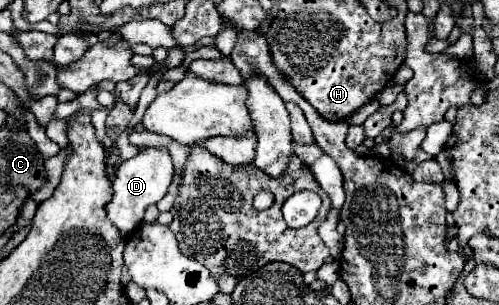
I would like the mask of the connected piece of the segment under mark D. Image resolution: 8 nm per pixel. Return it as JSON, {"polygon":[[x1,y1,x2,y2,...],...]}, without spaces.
{"polygon":[[141,149,137,157,125,161,113,179,113,199,105,205,109,221,119,229,121,235,131,235,141,223,143,213,149,205,161,201,173,179,173,161,167,149]]}

